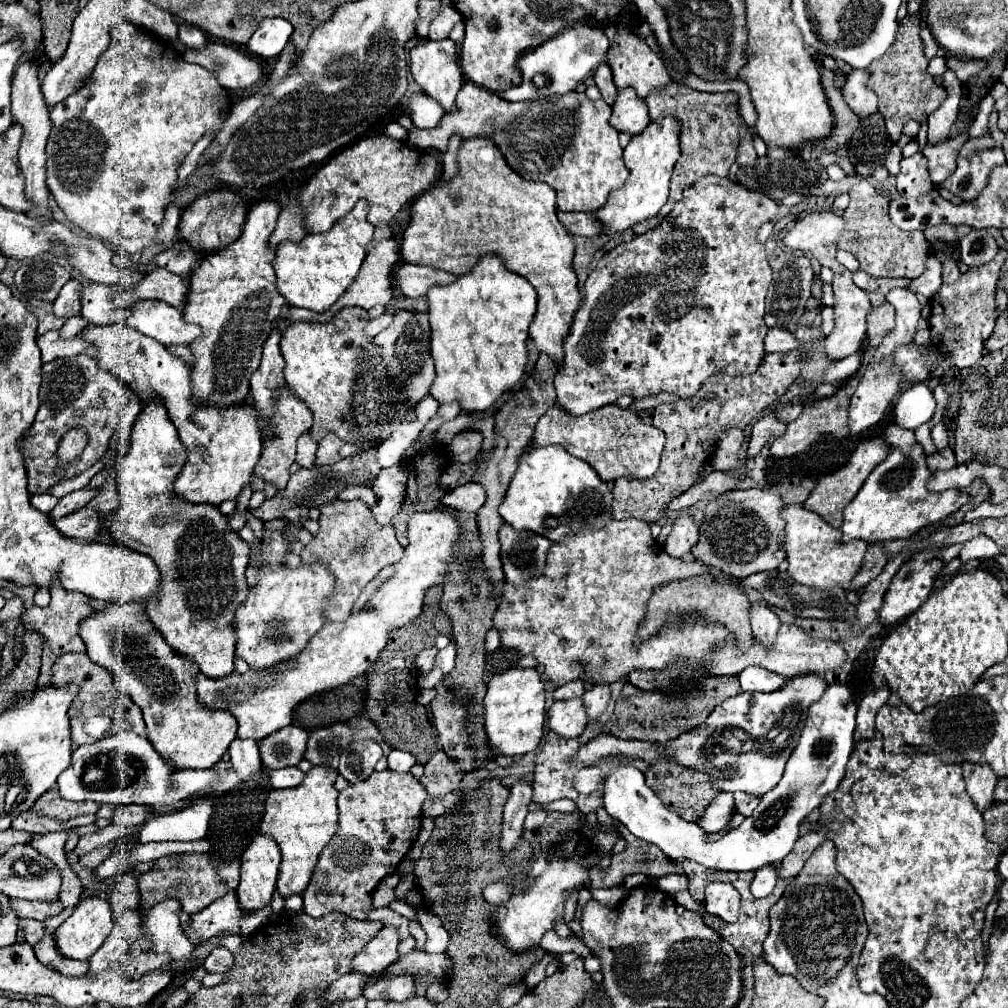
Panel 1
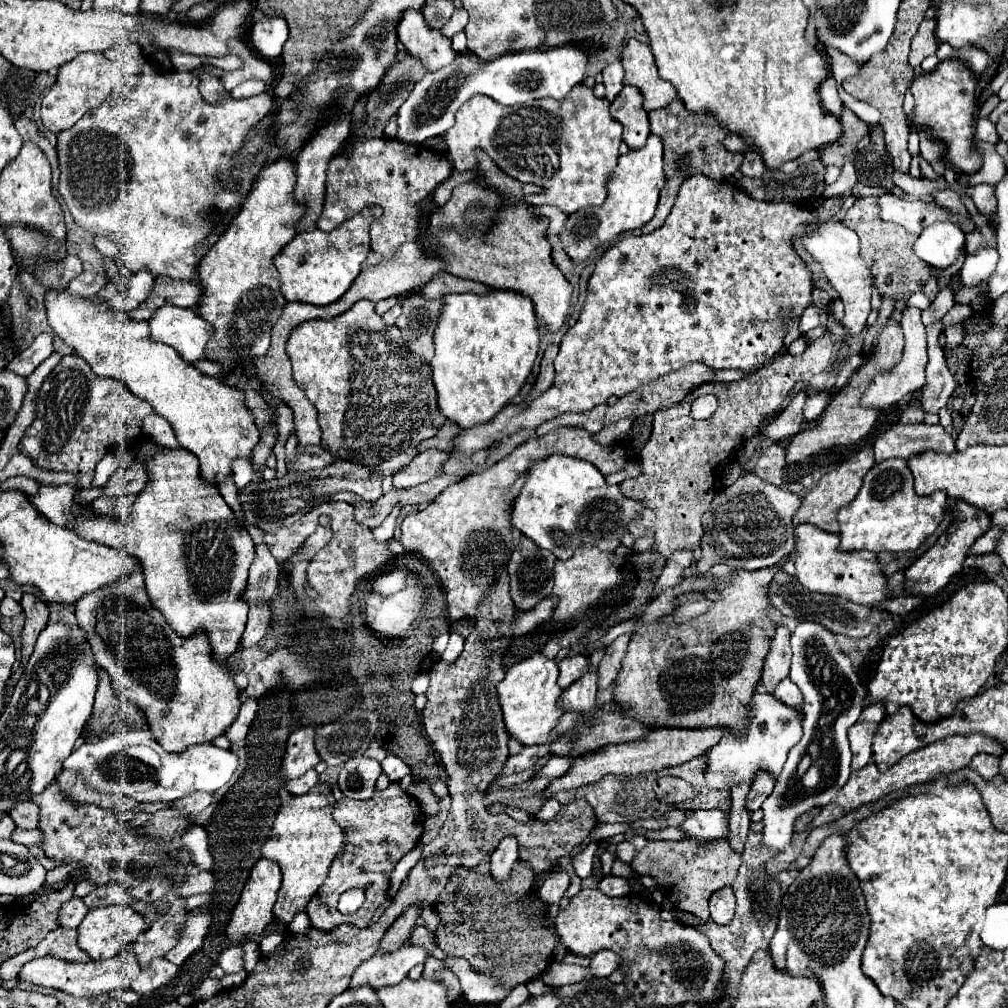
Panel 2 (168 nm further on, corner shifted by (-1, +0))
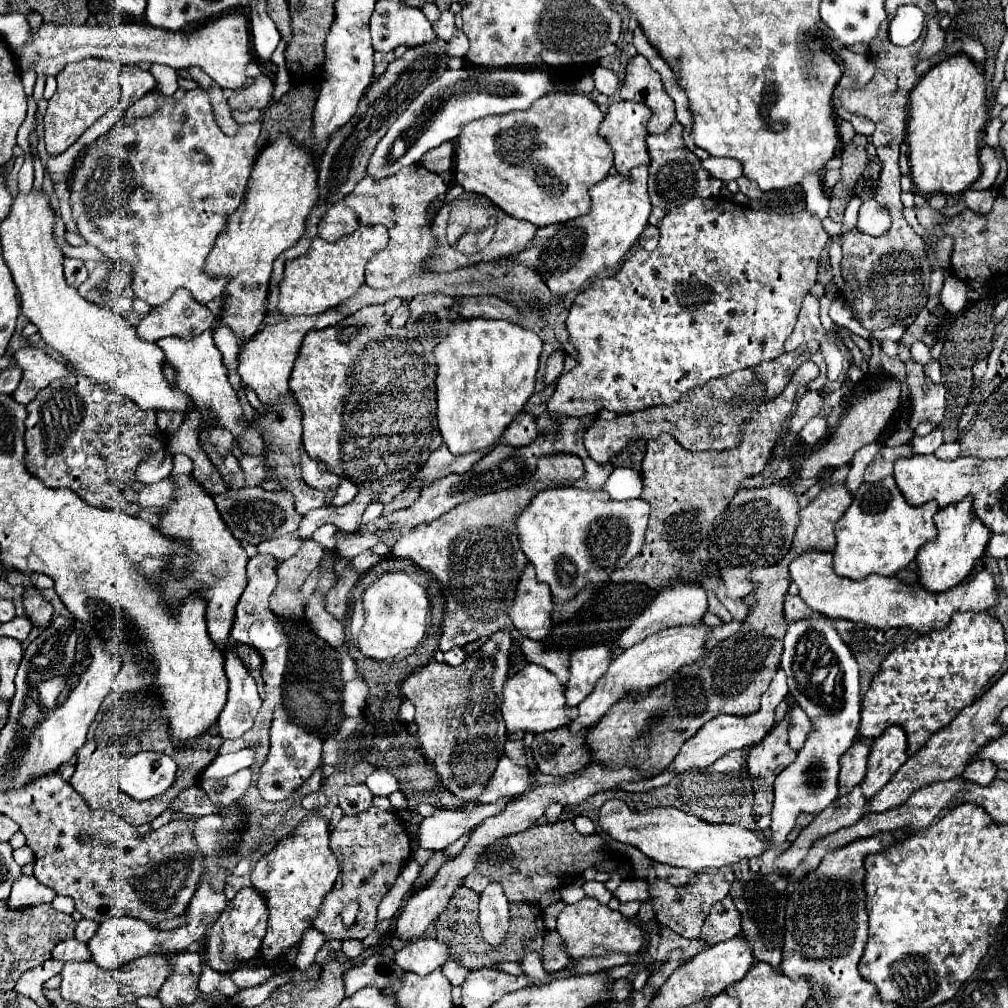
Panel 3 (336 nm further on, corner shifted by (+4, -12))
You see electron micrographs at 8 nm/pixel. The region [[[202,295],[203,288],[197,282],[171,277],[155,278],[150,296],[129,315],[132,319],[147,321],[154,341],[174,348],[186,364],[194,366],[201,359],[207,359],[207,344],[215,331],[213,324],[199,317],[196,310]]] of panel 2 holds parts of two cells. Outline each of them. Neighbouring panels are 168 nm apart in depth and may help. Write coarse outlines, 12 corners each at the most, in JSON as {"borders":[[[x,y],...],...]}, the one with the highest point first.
{"borders":[[[155,278],[150,296],[129,312],[149,321],[164,305],[197,308],[203,288]],[[167,304],[148,323],[151,338],[186,364],[207,359],[215,330],[195,308]]]}

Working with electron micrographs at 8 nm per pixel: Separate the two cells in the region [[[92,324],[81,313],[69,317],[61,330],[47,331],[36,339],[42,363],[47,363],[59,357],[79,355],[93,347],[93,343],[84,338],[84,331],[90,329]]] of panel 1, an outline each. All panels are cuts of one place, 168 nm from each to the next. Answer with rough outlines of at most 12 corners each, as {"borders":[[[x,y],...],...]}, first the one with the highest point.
{"borders":[[[81,313],[61,328],[63,339],[73,339],[89,324]],[[81,329],[73,339],[61,330],[36,339],[42,363],[79,355],[93,347]]]}

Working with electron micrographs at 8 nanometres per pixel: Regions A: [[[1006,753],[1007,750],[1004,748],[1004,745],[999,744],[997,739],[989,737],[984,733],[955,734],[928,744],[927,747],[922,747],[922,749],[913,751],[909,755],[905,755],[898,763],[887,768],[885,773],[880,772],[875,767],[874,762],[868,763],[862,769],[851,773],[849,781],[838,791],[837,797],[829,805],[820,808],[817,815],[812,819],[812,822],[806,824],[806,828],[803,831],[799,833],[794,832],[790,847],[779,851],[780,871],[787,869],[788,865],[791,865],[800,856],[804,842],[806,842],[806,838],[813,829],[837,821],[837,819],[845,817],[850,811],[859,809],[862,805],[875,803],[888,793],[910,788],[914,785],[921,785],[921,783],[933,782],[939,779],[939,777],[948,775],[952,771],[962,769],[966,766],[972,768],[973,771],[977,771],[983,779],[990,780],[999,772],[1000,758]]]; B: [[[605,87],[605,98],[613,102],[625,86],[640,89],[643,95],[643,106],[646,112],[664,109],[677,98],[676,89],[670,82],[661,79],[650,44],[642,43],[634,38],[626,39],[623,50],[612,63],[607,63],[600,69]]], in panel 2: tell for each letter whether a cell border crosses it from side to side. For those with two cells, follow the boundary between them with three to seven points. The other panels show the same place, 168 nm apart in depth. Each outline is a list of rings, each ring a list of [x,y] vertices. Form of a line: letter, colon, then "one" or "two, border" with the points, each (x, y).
A: two, border (1000, 757), (987, 752), (978, 752), (969, 761), (969, 765)
B: two, border (619, 56), (623, 68), (622, 82), (625, 85)

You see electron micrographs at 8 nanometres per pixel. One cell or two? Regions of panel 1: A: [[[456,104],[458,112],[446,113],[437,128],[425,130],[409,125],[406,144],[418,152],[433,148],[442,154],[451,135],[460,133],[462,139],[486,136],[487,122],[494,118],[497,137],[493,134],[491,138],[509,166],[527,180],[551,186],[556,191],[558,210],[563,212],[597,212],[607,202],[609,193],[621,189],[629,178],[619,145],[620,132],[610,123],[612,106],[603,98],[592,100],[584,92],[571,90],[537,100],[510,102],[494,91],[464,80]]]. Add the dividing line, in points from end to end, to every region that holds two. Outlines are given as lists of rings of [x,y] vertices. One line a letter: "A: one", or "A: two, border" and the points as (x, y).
A: one

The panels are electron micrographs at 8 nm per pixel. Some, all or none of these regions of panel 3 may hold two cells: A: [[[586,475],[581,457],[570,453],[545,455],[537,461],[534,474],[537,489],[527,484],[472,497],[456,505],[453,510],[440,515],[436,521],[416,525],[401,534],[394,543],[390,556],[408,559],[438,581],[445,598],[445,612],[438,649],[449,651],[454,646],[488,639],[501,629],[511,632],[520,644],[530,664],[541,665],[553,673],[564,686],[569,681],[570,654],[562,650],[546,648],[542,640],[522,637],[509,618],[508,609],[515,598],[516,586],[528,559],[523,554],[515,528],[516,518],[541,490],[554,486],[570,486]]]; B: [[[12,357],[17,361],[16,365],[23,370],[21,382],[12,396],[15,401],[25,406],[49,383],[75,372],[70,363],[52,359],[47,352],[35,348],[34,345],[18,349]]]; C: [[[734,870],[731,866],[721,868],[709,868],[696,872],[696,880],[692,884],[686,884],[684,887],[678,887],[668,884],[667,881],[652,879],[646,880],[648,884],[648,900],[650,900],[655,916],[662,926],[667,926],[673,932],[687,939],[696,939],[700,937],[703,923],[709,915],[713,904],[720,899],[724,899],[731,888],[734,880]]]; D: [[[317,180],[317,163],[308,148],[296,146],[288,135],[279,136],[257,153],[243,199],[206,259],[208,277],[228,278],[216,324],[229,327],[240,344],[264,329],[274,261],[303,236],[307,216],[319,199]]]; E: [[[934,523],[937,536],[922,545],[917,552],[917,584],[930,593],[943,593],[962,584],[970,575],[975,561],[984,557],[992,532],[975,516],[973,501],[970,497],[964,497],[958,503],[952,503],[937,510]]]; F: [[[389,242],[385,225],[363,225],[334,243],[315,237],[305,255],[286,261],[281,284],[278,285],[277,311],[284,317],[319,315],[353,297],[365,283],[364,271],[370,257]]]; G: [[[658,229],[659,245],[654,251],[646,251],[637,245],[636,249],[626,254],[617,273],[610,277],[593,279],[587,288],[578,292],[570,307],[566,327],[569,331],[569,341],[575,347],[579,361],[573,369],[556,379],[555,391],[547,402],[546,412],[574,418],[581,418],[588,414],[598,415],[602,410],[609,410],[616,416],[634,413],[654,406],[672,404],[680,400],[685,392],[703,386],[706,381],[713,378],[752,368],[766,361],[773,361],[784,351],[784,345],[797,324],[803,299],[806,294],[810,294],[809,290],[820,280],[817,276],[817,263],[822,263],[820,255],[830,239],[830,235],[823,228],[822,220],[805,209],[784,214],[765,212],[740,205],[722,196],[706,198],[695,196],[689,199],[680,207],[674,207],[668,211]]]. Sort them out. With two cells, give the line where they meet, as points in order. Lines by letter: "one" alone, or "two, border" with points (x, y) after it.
A: one
B: one
C: one
D: one
E: one
F: one
G: one

